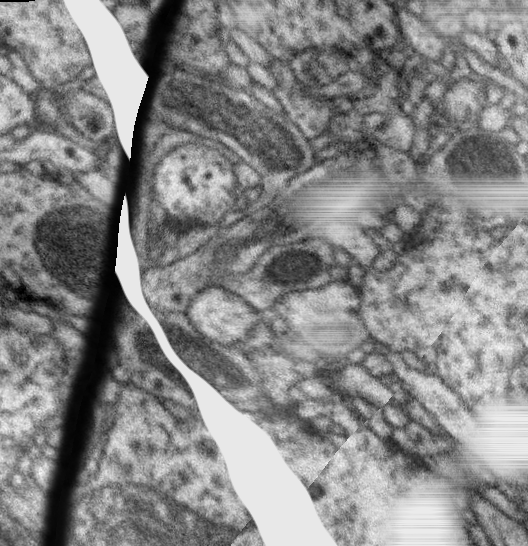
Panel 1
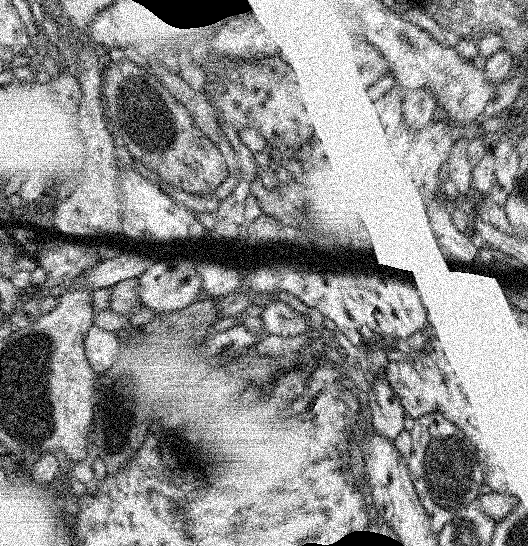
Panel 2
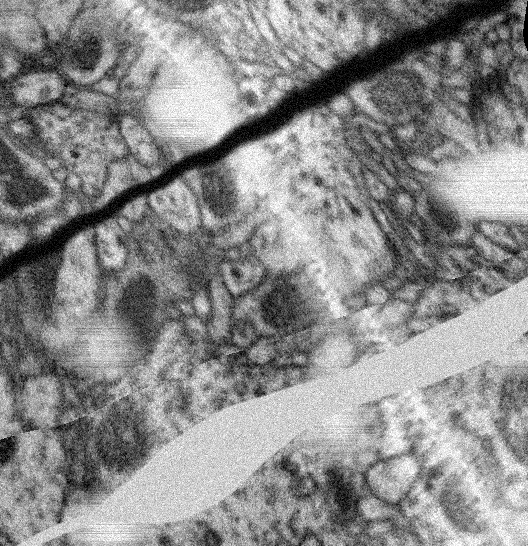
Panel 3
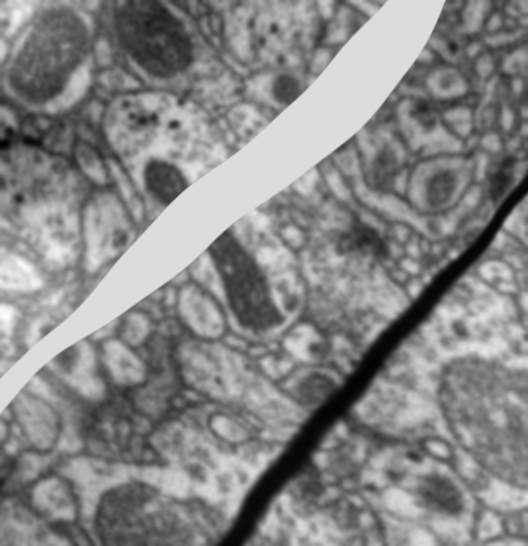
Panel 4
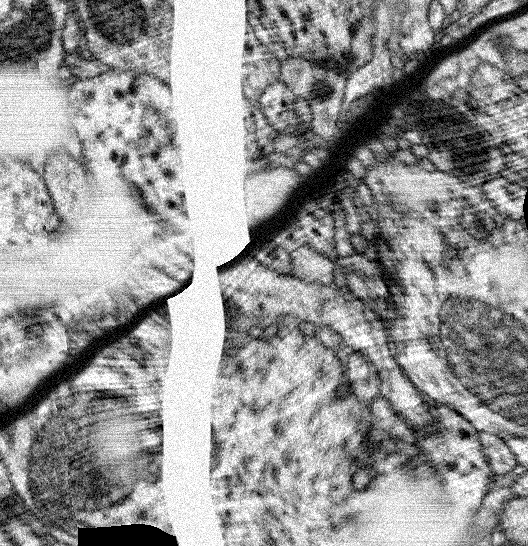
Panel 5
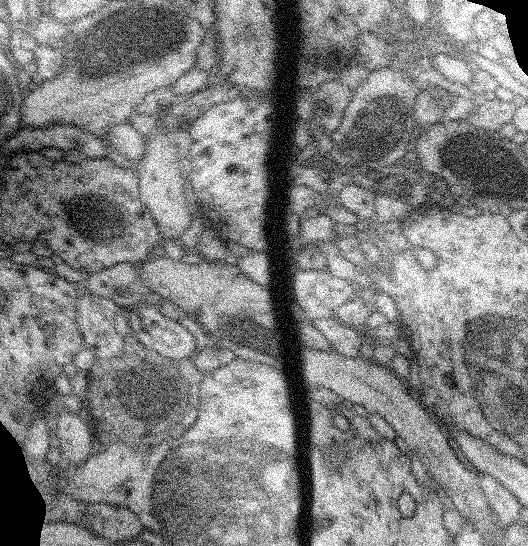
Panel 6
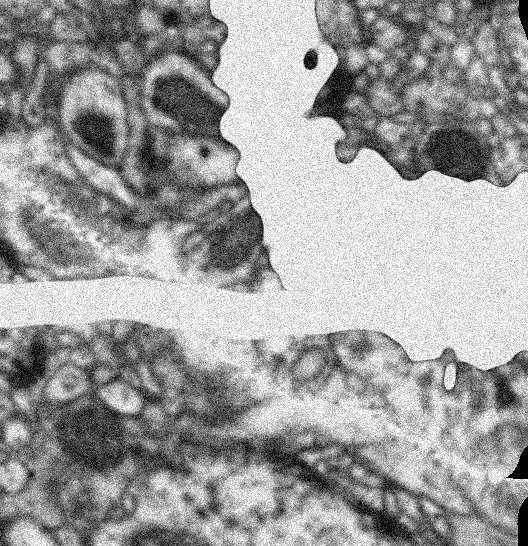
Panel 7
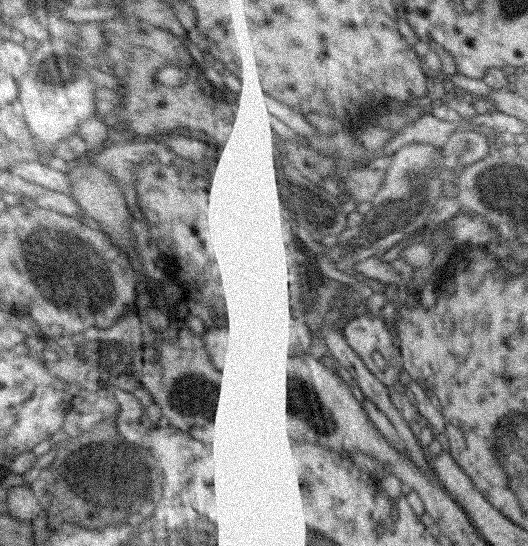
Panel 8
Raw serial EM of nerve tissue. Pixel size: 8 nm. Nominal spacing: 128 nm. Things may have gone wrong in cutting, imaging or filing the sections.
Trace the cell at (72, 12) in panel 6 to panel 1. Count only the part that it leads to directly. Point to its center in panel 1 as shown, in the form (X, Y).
(134, 19)

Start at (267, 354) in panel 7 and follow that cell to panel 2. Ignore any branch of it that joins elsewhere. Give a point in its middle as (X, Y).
(280, 320)

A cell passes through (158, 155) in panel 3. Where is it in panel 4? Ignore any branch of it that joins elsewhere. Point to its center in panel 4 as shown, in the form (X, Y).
(89, 160)

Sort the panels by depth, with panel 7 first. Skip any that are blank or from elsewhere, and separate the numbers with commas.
7, 1, 8, 6, 5, 4, 3, 2

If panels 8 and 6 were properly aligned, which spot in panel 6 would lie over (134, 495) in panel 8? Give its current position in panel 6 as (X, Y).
(179, 413)

